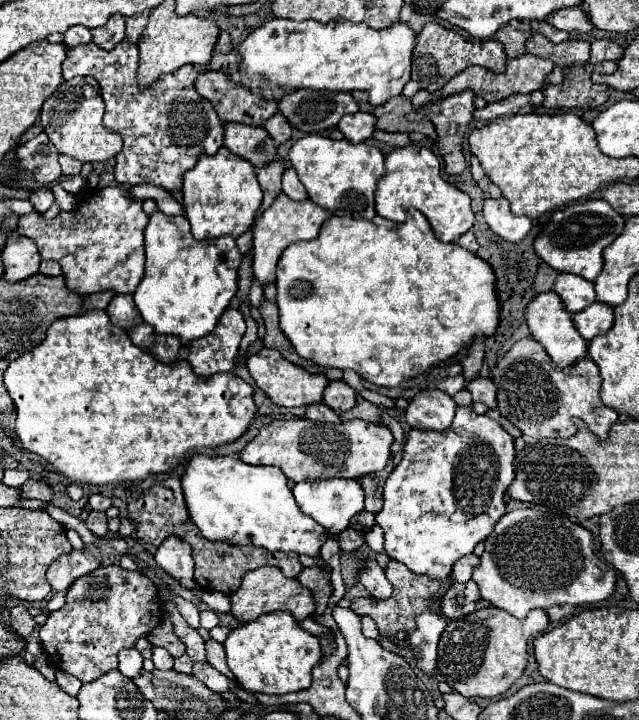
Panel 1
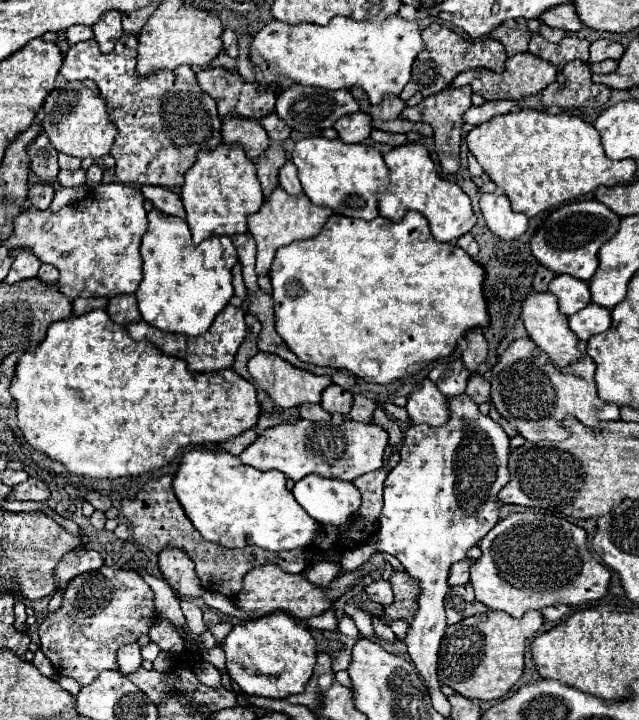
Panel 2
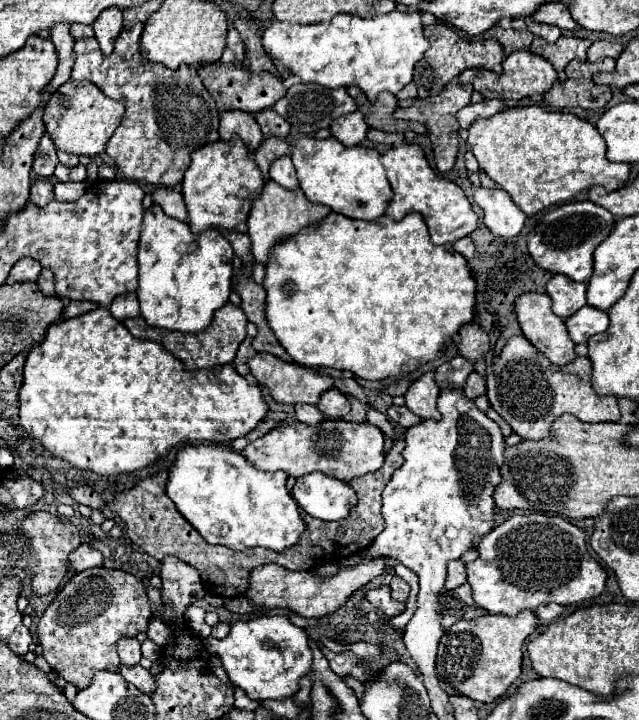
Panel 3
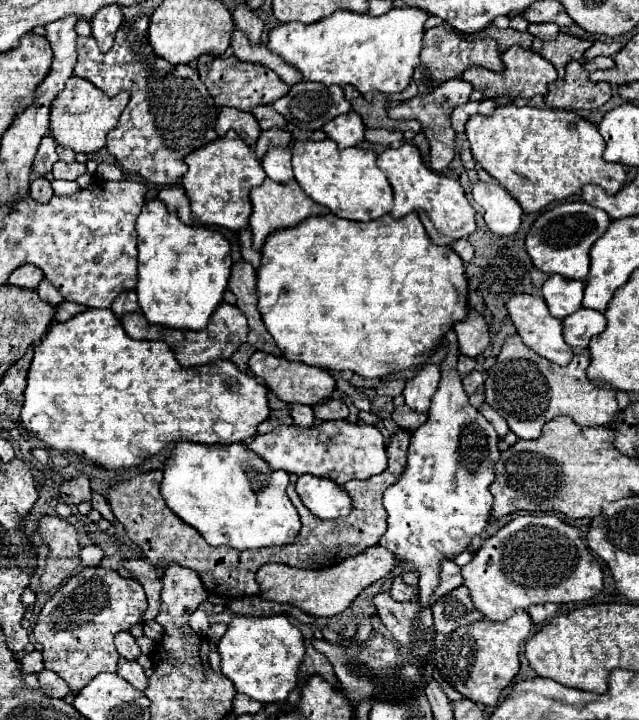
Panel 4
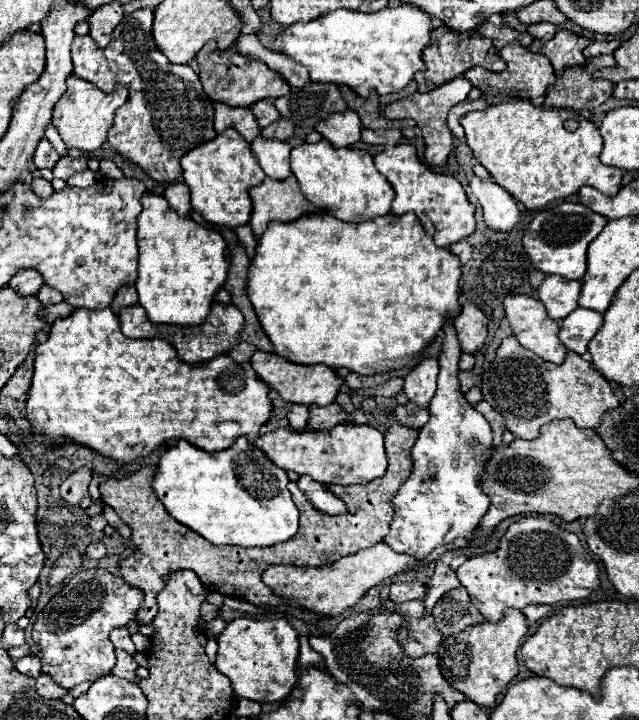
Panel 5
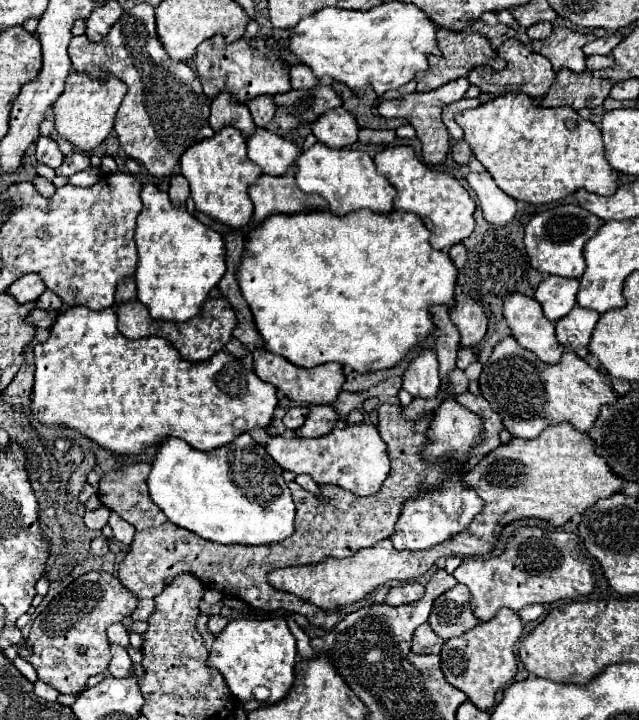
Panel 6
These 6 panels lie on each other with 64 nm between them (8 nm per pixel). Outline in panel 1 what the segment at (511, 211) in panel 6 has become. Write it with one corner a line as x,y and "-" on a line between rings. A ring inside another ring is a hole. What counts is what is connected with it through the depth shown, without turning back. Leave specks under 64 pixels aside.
486,198
484,218
490,230
506,242
522,242
532,228
532,220
528,216
514,216
510,212
510,204
506,198

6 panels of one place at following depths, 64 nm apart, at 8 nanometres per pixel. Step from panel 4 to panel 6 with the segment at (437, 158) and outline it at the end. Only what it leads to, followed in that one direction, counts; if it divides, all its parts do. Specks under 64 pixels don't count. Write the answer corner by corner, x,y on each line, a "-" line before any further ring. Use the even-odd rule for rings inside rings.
458,78
458,80
448,82
448,84
432,90
432,92
424,92
424,94
414,92
414,94
408,94
404,98
398,98
398,100
380,102
378,112
384,118
406,118
414,126
414,130
416,130
416,134
418,134
418,138
422,142
422,158
424,158
424,162
426,164
442,164
448,150
450,150
450,134
448,134
448,130
446,130
446,126
442,122
442,110
448,104
462,100
464,94
468,92
468,88
470,88
470,82
466,78

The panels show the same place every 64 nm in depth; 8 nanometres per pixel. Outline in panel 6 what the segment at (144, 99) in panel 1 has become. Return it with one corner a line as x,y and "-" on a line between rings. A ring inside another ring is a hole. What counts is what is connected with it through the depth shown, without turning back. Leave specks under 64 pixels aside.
138,4
132,10
126,10
118,22
136,22
136,54
130,48
130,38
120,40
120,34
116,34
118,24
114,24
106,36
106,44
90,42
86,36
74,36
68,54
76,72
84,72
98,80
106,80
112,74
130,88
114,118
114,132
120,148
130,158
142,162
154,178
170,178
176,174
180,156
190,146
214,136
214,130
208,124
210,98
204,96
192,68
184,62
170,60
164,52
156,36
152,6

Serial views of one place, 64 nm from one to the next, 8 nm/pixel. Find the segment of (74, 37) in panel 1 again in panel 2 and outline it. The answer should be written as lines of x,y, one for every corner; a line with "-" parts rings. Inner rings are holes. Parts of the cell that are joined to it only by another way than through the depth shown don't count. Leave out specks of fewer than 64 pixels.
72,26
66,30
66,40
70,46
74,46
82,40
90,40
90,38
94,38
94,34
92,34
92,28
88,28
88,26

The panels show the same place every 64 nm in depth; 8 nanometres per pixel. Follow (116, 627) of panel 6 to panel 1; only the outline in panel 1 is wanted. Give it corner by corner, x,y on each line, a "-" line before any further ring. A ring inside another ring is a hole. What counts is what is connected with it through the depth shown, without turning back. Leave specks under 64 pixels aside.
128,648
128,650
120,650
118,652
118,658
120,658
120,664
118,664
118,670
128,676
128,678
138,678
140,672
144,670
142,668
142,654
136,650
136,648

